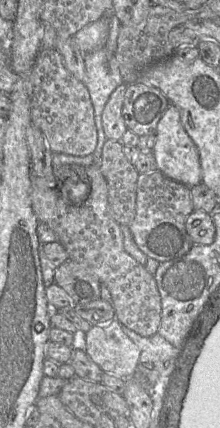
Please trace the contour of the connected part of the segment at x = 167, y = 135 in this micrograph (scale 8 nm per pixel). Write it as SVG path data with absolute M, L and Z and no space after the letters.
M170 104L159 120L155 130L156 142L152 153L157 163L157 171L167 178L193 187L201 183L201 165L198 149L181 122L179 110Z

